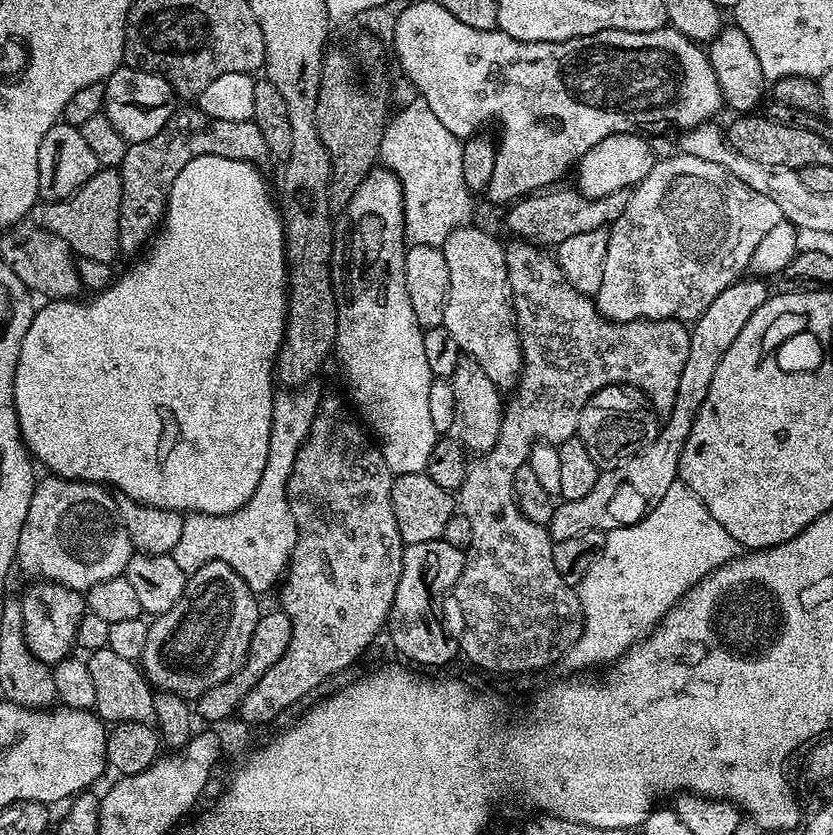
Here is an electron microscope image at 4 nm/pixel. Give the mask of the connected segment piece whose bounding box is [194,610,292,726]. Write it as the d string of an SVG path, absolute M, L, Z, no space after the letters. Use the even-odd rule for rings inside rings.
M282 610L275 611L265 611L261 615L258 626L254 626L254 634L250 638L250 650L246 654L242 667L230 678L226 678L226 682L218 682L218 686L214 686L195 701L194 712L199 719L201 716L202 719L209 720L207 722L209 725L216 726L219 720L235 717L240 711L240 703L246 698L246 694L250 694L250 690L254 690L254 686L258 686L262 674L266 674L266 670L270 670L270 666L274 666L274 662L278 662L278 658L286 654L286 648L290 646L292 637L290 618Z

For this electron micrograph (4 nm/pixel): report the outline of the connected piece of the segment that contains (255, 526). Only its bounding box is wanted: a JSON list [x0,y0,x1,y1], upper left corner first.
[170,390,310,594]

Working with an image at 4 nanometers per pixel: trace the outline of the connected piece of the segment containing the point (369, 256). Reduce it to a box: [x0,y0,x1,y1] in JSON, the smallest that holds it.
[336,236,438,477]

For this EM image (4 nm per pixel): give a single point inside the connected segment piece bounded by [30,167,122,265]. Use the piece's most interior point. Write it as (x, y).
(89, 221)

